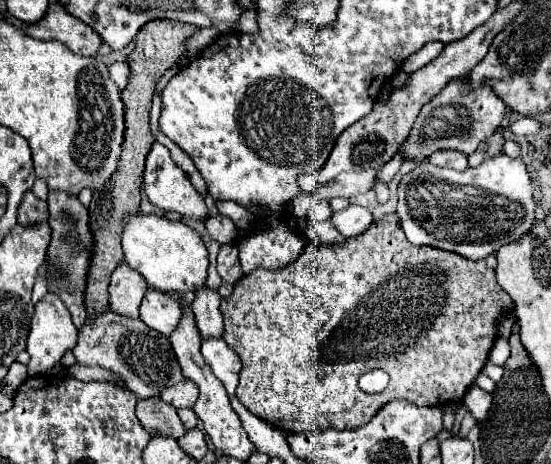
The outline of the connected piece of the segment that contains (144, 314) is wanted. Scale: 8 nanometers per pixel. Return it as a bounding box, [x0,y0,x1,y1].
[140,290,182,338]

